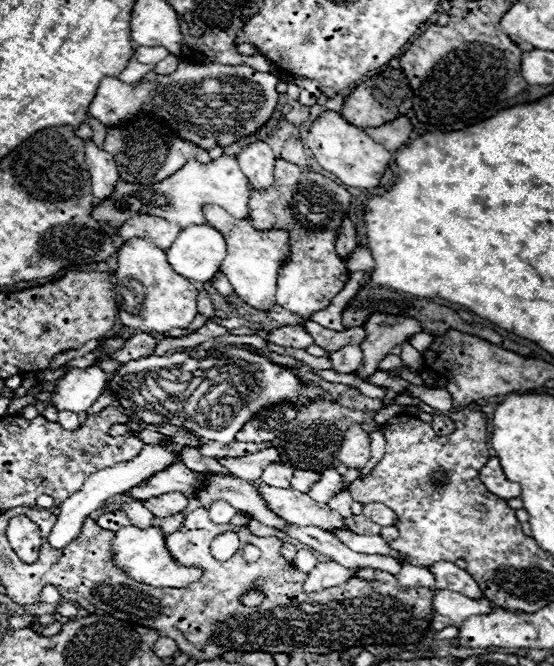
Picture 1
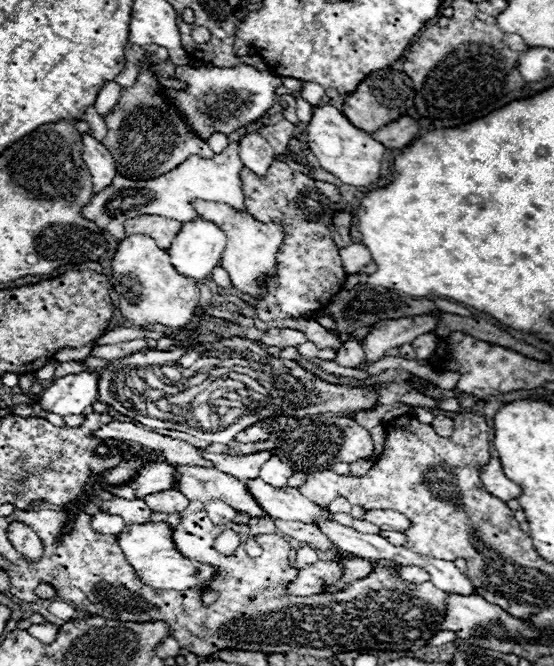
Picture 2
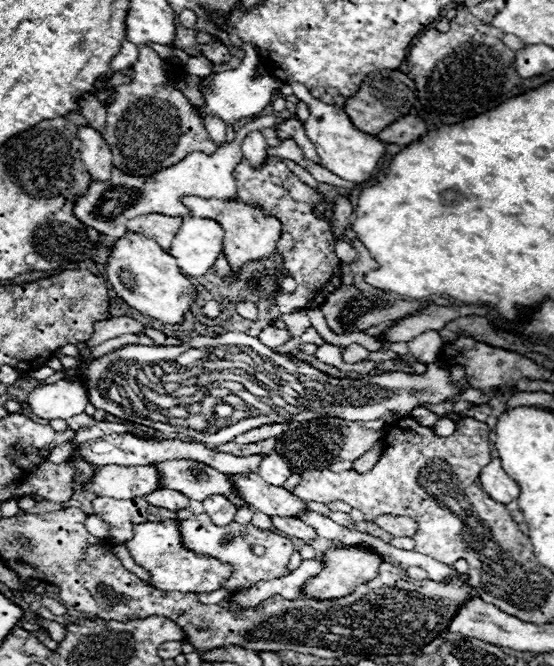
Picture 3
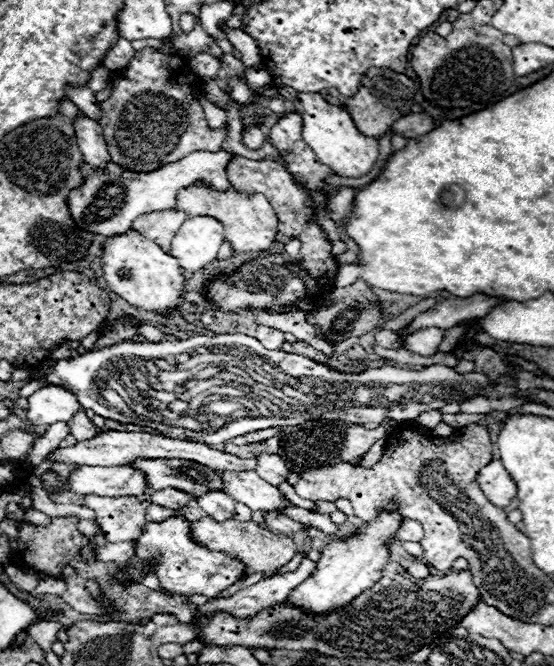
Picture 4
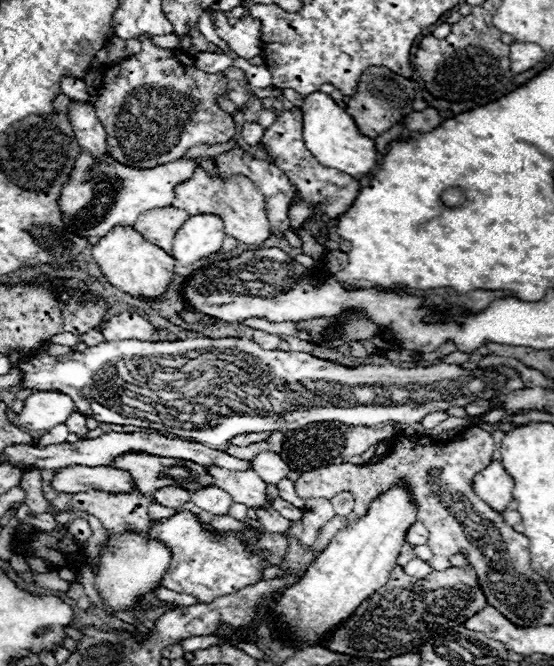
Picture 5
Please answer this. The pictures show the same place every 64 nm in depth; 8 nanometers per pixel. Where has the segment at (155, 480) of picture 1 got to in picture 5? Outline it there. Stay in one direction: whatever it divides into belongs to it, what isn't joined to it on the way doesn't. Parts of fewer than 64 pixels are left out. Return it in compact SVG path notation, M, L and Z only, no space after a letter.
M72 466L60 470L52 486L60 492L88 492L88 490L98 490L98 492L108 492L108 494L124 494L134 488L132 476L128 472L120 472L118 468L84 468L84 466Z

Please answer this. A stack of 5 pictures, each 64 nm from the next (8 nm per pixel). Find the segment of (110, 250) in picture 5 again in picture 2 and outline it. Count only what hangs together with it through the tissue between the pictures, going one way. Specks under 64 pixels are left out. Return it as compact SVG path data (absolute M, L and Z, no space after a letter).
M128 236L120 242L112 258L112 286L118 294L118 308L124 320L132 326L186 326L198 306L198 286L192 278L176 272L170 264L170 256L156 246L148 236Z

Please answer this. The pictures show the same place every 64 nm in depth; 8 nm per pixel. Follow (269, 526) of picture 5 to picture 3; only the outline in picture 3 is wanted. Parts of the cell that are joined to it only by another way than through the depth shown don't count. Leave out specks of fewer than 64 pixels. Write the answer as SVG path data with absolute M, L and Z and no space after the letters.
M276 516L276 518L272 518L272 524L280 532L284 532L286 536L294 536L294 538L300 538L304 542L310 542L310 540L318 538L316 530L308 524L304 524L302 520L298 520L298 518L278 518Z

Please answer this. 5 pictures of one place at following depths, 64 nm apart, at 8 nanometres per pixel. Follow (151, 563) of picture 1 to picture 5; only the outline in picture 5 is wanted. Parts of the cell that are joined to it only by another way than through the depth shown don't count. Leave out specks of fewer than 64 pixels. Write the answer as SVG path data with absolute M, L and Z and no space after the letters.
M178 512L170 518L154 522L148 538L164 542L172 554L170 568L162 576L162 586L178 594L192 594L200 602L212 602L218 596L226 596L244 586L256 584L264 568L260 556L248 556L238 536L212 536L192 512Z

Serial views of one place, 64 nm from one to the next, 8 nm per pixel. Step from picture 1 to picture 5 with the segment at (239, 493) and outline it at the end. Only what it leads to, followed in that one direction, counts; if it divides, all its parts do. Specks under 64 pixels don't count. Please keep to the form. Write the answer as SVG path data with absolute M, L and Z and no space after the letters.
M132 452L114 460L112 466L128 470L136 480L138 492L142 494L154 494L164 486L178 486L188 492L214 486L210 472L190 460L164 460L160 456Z

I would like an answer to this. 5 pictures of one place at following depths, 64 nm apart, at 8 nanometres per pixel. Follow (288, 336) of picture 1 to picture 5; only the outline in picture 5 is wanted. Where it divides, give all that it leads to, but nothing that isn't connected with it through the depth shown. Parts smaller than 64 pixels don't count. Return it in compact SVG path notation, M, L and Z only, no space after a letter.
M256 330L254 336L252 336L252 340L254 340L256 344L260 344L264 350L276 350L278 344L282 342L282 338L280 338L278 334L268 334L268 332L264 332L264 330Z

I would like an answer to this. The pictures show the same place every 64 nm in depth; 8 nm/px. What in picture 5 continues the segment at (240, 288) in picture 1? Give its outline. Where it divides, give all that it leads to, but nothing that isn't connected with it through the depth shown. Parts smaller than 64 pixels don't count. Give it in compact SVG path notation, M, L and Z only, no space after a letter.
M202 168L194 172L190 180L186 180L180 188L174 190L174 208L186 210L190 216L194 214L214 214L224 220L226 236L236 238L240 244L250 248L260 248L270 238L270 222L266 218L266 202L262 192L258 192L250 180L244 176L234 178L210 178Z

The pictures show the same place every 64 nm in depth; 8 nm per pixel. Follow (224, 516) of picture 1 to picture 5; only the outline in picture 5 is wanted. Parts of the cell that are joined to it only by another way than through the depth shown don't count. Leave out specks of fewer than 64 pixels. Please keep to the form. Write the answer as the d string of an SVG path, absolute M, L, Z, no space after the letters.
M210 486L210 488L202 488L198 492L192 492L192 502L198 508L202 508L214 516L226 516L232 506L230 494L226 494L218 486Z

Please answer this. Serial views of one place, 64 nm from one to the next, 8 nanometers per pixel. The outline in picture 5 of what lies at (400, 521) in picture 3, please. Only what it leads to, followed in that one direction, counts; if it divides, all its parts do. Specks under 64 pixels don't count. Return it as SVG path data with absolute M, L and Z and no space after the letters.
M414 522L414 524L408 528L404 540L410 542L410 544L426 544L426 540L428 540L428 530L424 528L422 522Z

